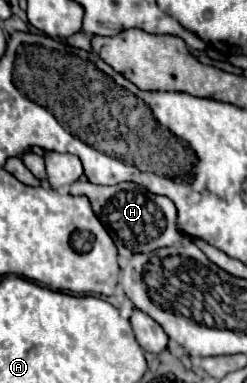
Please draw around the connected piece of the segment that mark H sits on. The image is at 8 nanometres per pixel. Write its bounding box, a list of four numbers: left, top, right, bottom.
[70,180,190,258]

